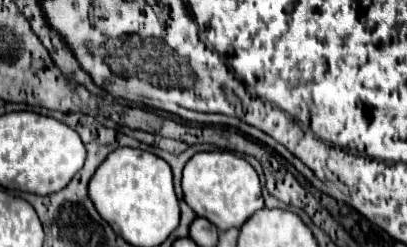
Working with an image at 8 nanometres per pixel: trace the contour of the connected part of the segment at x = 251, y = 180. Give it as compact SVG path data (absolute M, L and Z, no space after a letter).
M231 151L195 153L183 167L183 201L199 215L209 219L217 229L225 231L241 227L255 211L263 207L263 195L257 171Z

